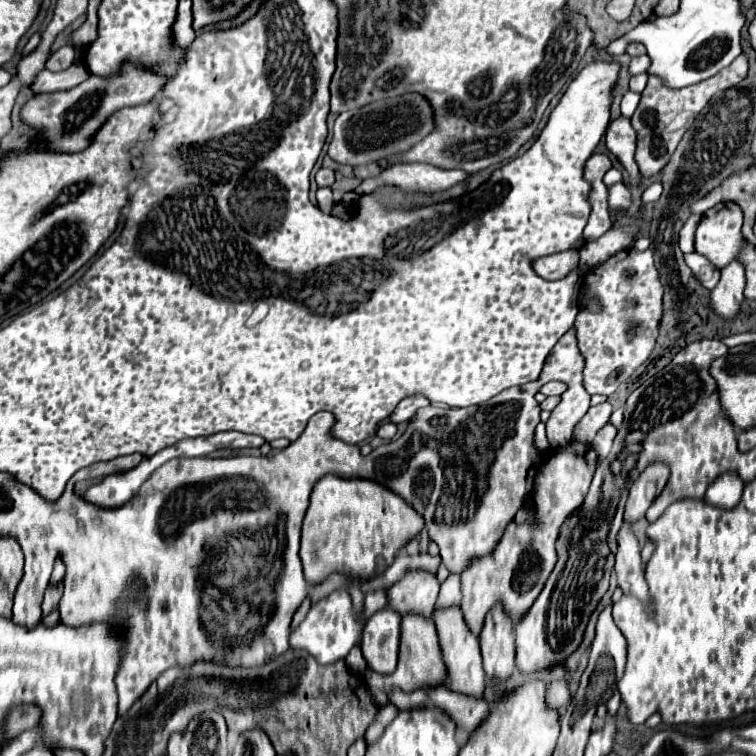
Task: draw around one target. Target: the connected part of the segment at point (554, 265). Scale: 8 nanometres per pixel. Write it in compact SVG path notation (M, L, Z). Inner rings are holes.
M566 251L550 257L540 257L538 261L534 261L534 269L540 277L546 277L548 281L556 281L566 277L578 265L578 261L580 261L578 251Z

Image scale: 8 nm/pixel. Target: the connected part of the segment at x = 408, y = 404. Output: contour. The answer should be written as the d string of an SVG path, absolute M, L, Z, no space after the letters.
M414 395L414 397L402 399L402 401L398 403L398 407L394 409L394 413L392 413L392 421L394 421L394 423L408 423L408 421L414 417L416 409L426 407L426 405L430 405L430 401L426 401L424 395Z

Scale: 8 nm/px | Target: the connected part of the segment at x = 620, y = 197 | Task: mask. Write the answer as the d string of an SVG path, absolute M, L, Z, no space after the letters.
M616 183L612 187L608 187L608 211L610 211L610 219L616 222L616 213L618 211L628 211L632 205L632 197L630 191L624 183Z

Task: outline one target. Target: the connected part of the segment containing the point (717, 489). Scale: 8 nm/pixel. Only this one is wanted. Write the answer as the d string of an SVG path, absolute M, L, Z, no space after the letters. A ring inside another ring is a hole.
M724 473L709 485L705 500L716 507L728 509L738 505L742 497L742 489L744 489L744 481L738 477L738 473Z

